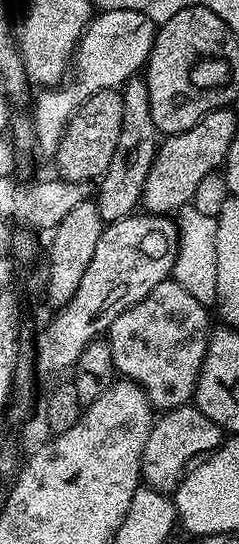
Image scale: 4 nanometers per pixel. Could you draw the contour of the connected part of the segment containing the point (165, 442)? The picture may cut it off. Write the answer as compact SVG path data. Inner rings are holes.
M195 404L180 405L176 409L161 412L153 420L146 447L140 452L140 475L143 484L157 493L171 494L189 472L193 462L215 453L221 444L221 429L213 421L206 419L206 415L202 415L202 411Z

